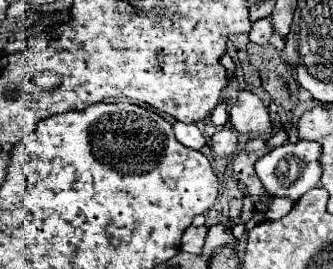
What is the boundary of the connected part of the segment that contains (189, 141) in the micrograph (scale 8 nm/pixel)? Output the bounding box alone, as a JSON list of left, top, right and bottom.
[173,122,207,150]

